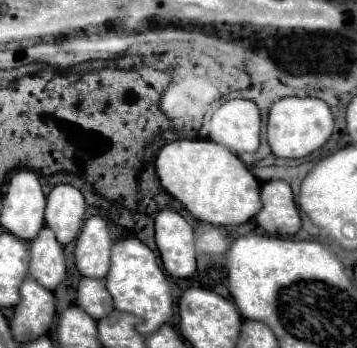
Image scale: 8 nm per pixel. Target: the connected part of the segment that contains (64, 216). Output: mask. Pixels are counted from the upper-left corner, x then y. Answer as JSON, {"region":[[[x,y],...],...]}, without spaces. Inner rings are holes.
{"region":[[[55,185],[47,195],[45,223],[57,235],[61,245],[71,243],[83,225],[86,202],[83,193],[73,185]]]}

